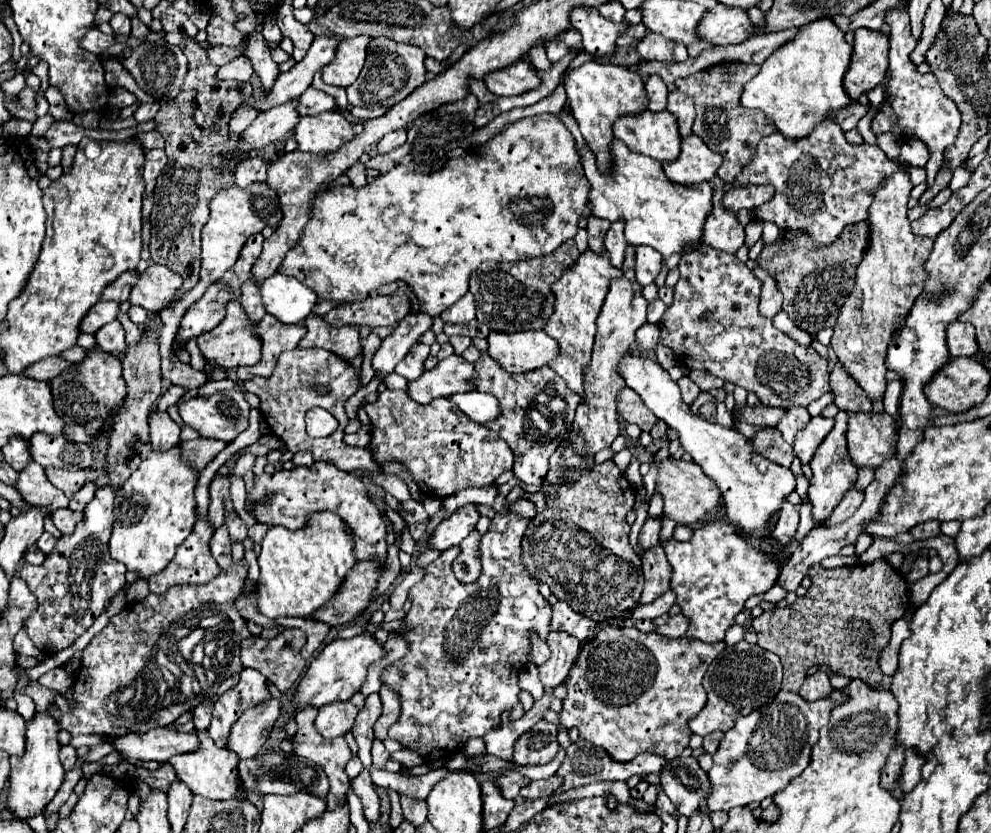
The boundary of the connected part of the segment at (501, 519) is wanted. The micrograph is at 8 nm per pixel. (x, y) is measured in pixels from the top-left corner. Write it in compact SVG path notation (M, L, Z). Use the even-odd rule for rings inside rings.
M511 511L491 519L487 533L481 535L479 541L481 575L475 583L461 583L455 579L451 565L461 549L451 547L425 567L425 577L409 591L413 607L403 619L403 627L397 631L409 643L409 653L385 667L381 683L397 691L401 699L401 715L397 723L389 727L389 737L411 751L421 753L425 759L437 759L445 751L457 751L469 737L483 737L487 731L497 729L501 725L501 713L505 711L511 713L511 721L520 719L525 713L517 697L521 691L517 675L529 661L529 633L535 631L539 639L545 641L551 621L549 601L539 593L537 581L521 563L521 539L529 523L529 519Z

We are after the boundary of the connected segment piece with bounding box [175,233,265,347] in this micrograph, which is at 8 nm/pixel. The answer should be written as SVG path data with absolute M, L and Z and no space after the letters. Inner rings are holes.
M251 235L251 239L247 239L247 243L243 245L243 251L239 253L239 259L235 263L235 267L231 267L231 271L223 273L223 279L211 283L211 287L207 287L207 291L203 293L203 297L199 301L195 301L183 315L181 323L179 323L179 329L177 329L177 335L175 335L175 341L185 347L185 343L193 337L199 337L203 335L203 331L211 331L213 327L217 327L221 321L223 321L223 315L225 315L225 307L229 301L233 299L239 299L241 295L241 285L251 279L251 267L253 263L257 261L257 257L261 255L261 243L263 243L263 235Z

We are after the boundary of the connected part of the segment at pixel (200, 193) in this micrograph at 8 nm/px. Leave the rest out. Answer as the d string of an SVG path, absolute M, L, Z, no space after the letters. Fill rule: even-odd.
M191 37L179 45L189 59L189 71L185 83L175 99L161 105L155 123L165 139L167 167L159 175L155 185L155 205L151 211L151 261L169 267L183 275L183 287L171 301L177 303L183 293L195 287L199 281L201 267L201 227L209 219L209 201L215 193L235 183L233 171L221 171L221 159L235 149L239 135L229 135L227 123L237 105L251 99L251 85L243 81L221 81L217 79L217 67L207 59L205 49Z

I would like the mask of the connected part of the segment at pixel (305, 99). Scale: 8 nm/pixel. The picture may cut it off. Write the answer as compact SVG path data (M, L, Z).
M309 87L297 101L299 101L297 103L299 115L319 115L323 111L333 111L337 107L337 103L331 95L317 91L315 87Z

